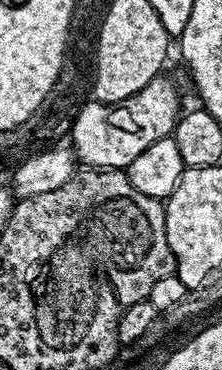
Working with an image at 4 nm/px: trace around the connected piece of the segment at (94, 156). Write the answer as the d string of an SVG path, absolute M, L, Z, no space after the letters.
M161 74L155 76L138 94L123 100L119 106L99 102L84 103L78 118L72 123L70 147L81 165L126 170L130 162L142 154L142 150L154 142L171 137L181 115L182 107L180 96L176 93L176 84L167 74Z

